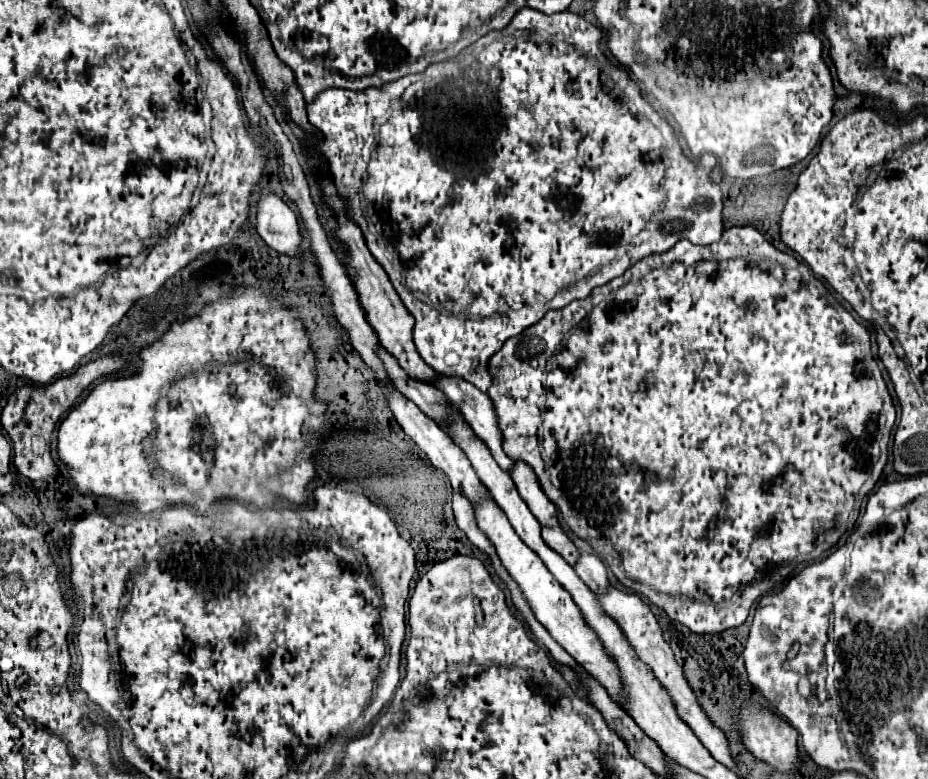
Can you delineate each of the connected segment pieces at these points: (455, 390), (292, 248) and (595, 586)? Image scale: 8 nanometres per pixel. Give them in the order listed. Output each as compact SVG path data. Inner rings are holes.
M438 378L434 382L436 388L440 388L446 398L460 408L464 420L470 424L474 434L490 448L494 460L500 464L502 470L512 470L514 460L506 456L502 448L502 432L498 428L496 410L492 406L492 400L488 394L480 392L476 386L464 382L462 378Z
M270 188L260 190L256 228L260 238L280 254L302 258L302 234L296 214Z
M580 554L578 564L574 566L576 574L590 586L590 590L600 596L608 590L610 582L608 582L608 570L604 566L604 562L594 556L594 554Z

